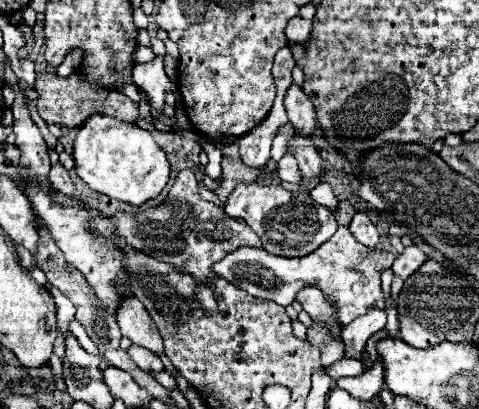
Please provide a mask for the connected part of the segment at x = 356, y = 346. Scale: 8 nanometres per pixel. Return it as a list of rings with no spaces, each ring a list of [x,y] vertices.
[[[372,309],[372,313],[358,317],[350,325],[342,329],[342,339],[346,343],[344,357],[348,359],[362,359],[366,353],[366,341],[380,329],[386,327],[386,313],[384,309]]]

